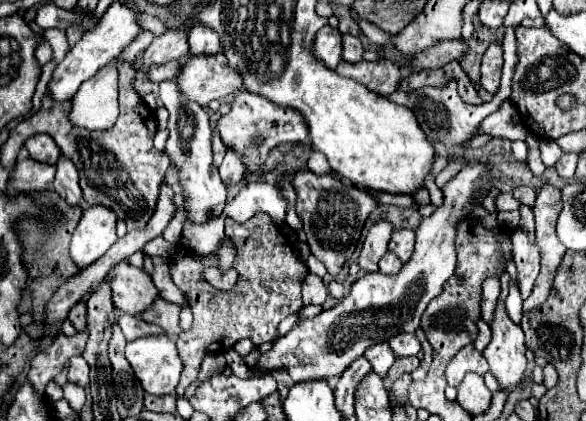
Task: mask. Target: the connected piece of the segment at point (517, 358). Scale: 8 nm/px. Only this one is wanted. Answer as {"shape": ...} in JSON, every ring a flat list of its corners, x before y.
{"shape":[[496,305,496,315,490,327,492,341,484,349,484,357,488,359,490,373,498,379,500,389,512,391,522,381,526,369,526,345,522,327,510,321,504,305]]}

